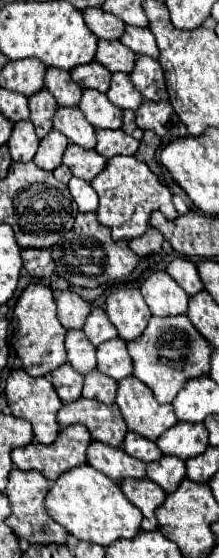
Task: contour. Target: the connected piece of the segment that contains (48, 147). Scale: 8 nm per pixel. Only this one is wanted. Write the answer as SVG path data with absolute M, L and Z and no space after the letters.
M52 130L46 138L42 138L38 152L34 156L34 164L40 166L42 170L54 170L62 164L66 148L68 148L68 138L62 132Z

